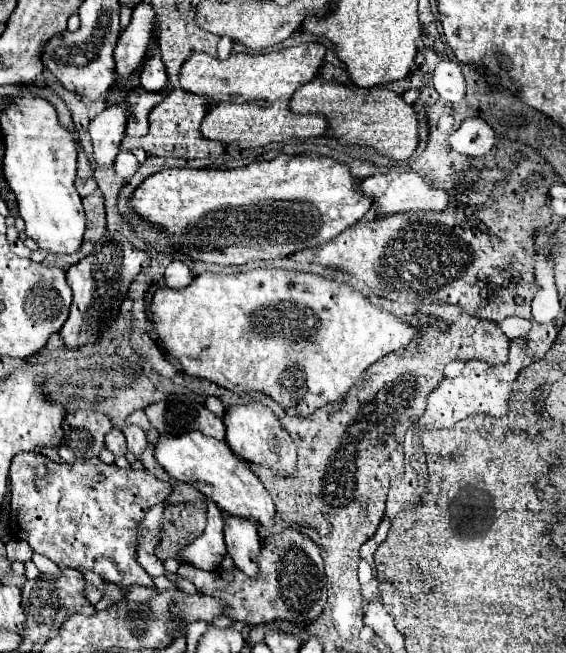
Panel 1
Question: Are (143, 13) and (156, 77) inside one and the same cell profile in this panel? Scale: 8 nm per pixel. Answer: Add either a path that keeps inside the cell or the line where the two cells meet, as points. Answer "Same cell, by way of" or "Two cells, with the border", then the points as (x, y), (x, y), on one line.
Two cells, with the border (139, 70), (143, 62), (145, 61), (145, 56), (147, 56), (147, 50), (149, 49), (151, 38), (154, 36)

